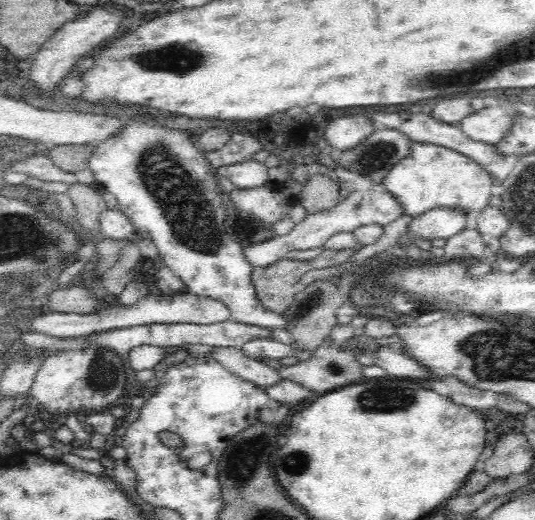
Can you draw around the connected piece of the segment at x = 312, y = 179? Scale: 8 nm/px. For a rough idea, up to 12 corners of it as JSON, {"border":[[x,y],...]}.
{"border":[[321,173],[307,178],[299,202],[308,214],[333,208],[340,187]]}

